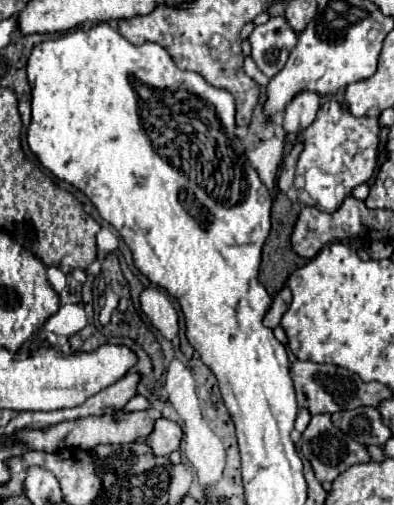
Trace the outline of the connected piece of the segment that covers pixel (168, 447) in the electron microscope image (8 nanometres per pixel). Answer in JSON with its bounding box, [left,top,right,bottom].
[145,417,183,457]

